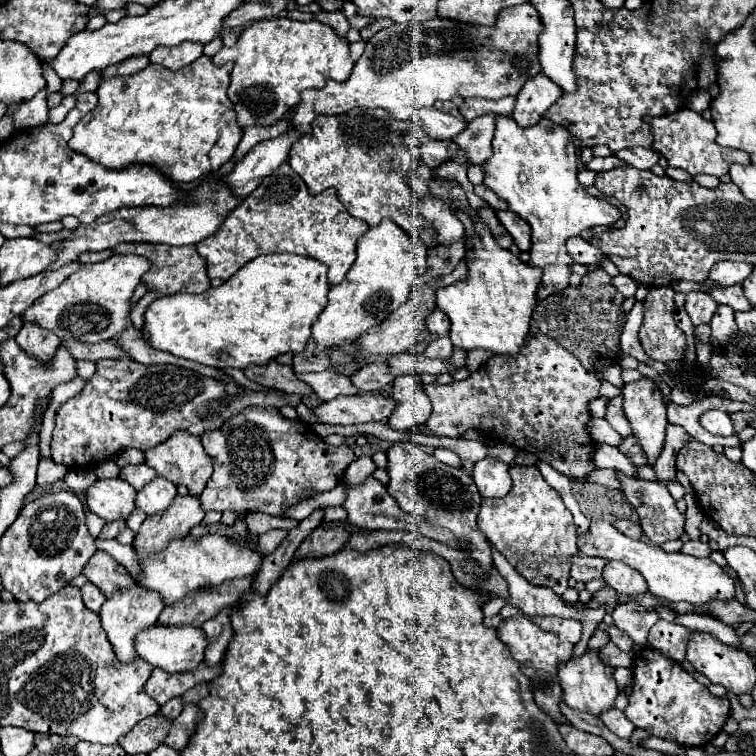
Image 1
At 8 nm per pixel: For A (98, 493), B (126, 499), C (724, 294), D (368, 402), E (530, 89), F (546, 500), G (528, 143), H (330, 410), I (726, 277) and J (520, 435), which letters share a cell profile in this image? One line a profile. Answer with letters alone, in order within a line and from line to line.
A B
C
D H
E
F
G
I
J

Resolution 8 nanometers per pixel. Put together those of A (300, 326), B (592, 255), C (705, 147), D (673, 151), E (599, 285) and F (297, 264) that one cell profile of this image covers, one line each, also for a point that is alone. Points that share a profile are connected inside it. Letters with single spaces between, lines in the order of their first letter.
A F
B
C D
E

